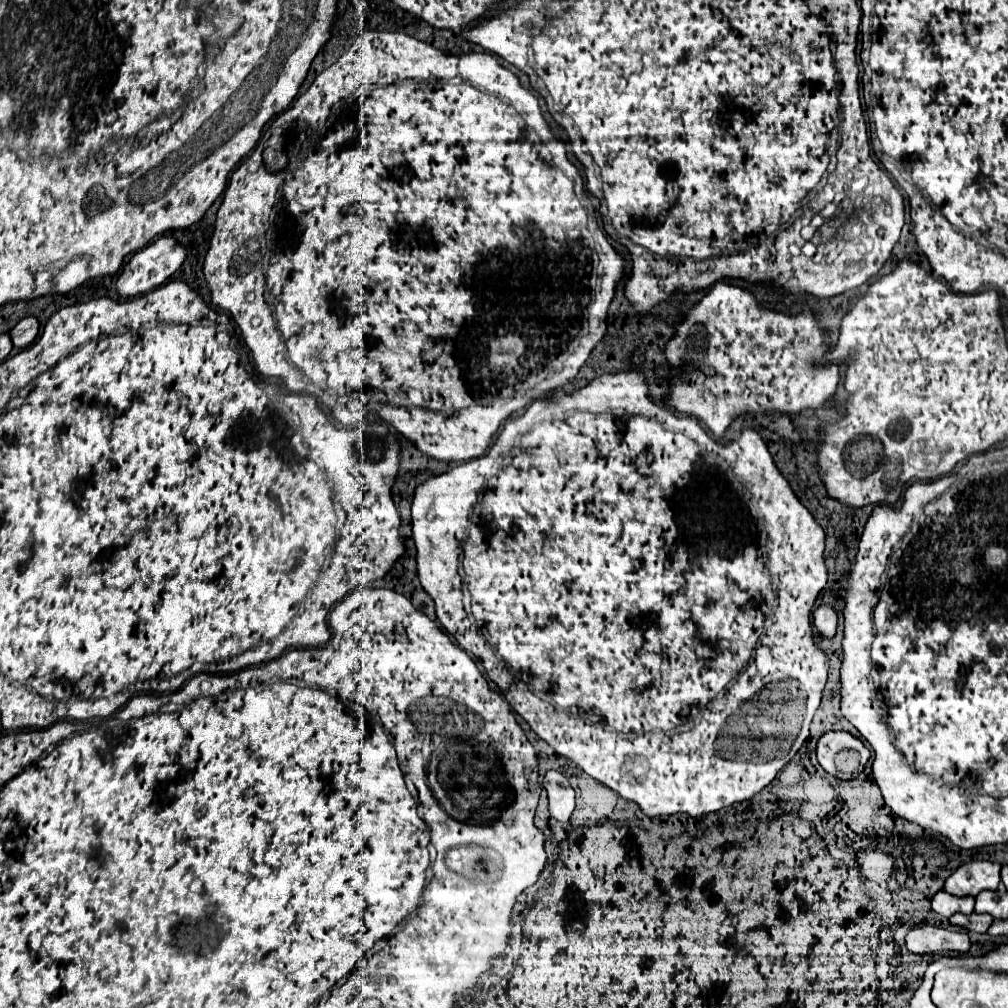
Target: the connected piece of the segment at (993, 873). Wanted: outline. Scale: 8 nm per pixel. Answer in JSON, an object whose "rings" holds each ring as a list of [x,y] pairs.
{"rings":[[[968,862],[954,870],[944,890],[954,896],[978,896],[982,890],[996,890],[1000,884],[1000,864],[996,862]]]}

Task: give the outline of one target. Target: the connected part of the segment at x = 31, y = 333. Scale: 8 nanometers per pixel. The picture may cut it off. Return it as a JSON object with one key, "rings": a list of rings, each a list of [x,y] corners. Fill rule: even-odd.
{"rings":[[[28,316],[24,320],[20,320],[12,330],[10,330],[10,336],[12,336],[12,342],[16,348],[26,348],[34,342],[34,338],[38,336],[38,328],[40,328],[40,322],[34,318],[34,316]]]}

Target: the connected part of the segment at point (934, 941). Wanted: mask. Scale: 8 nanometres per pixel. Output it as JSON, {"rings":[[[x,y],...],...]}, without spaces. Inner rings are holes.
{"rings":[[[918,926],[906,934],[906,948],[912,954],[966,954],[970,938],[966,932],[954,932],[942,926]]]}

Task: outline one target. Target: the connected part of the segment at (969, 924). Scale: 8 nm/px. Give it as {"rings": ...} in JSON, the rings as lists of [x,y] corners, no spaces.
{"rings":[[[972,912],[970,916],[954,914],[950,918],[952,926],[960,926],[964,930],[972,930],[972,932],[980,932],[980,934],[984,934],[992,922],[994,922],[994,918],[990,918],[990,914],[976,914],[976,912]]]}

